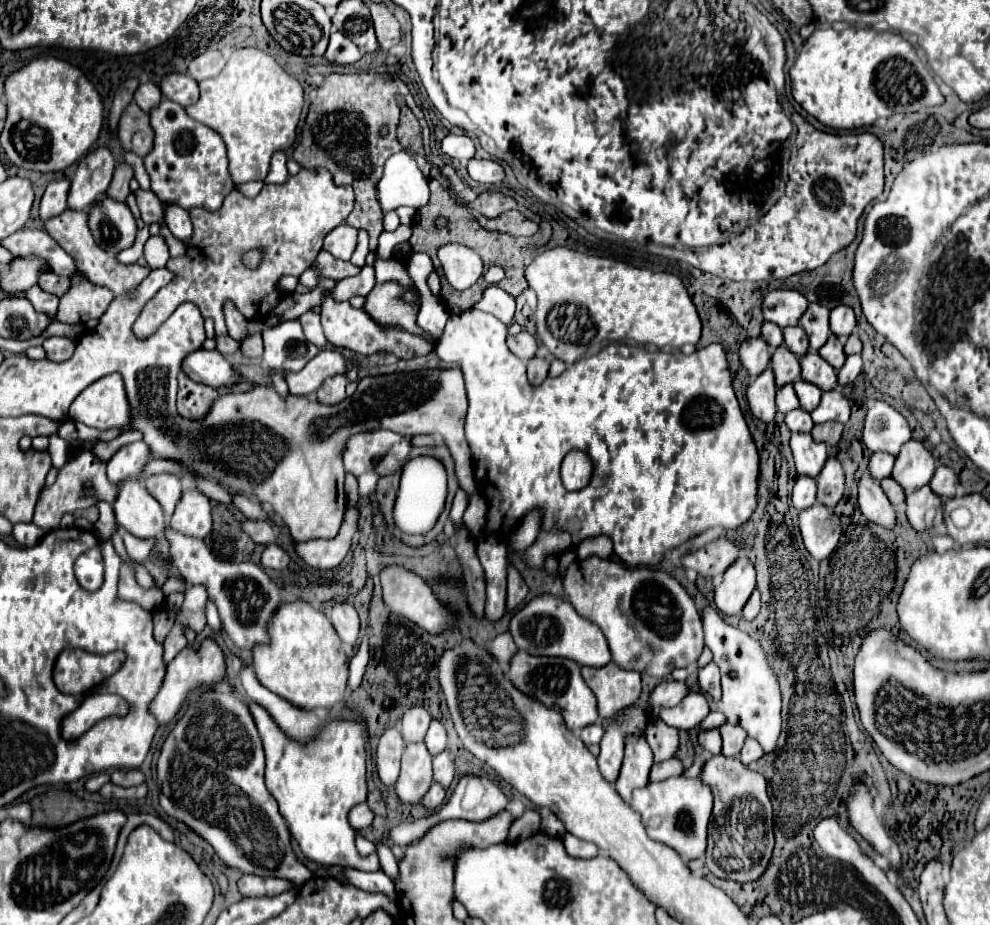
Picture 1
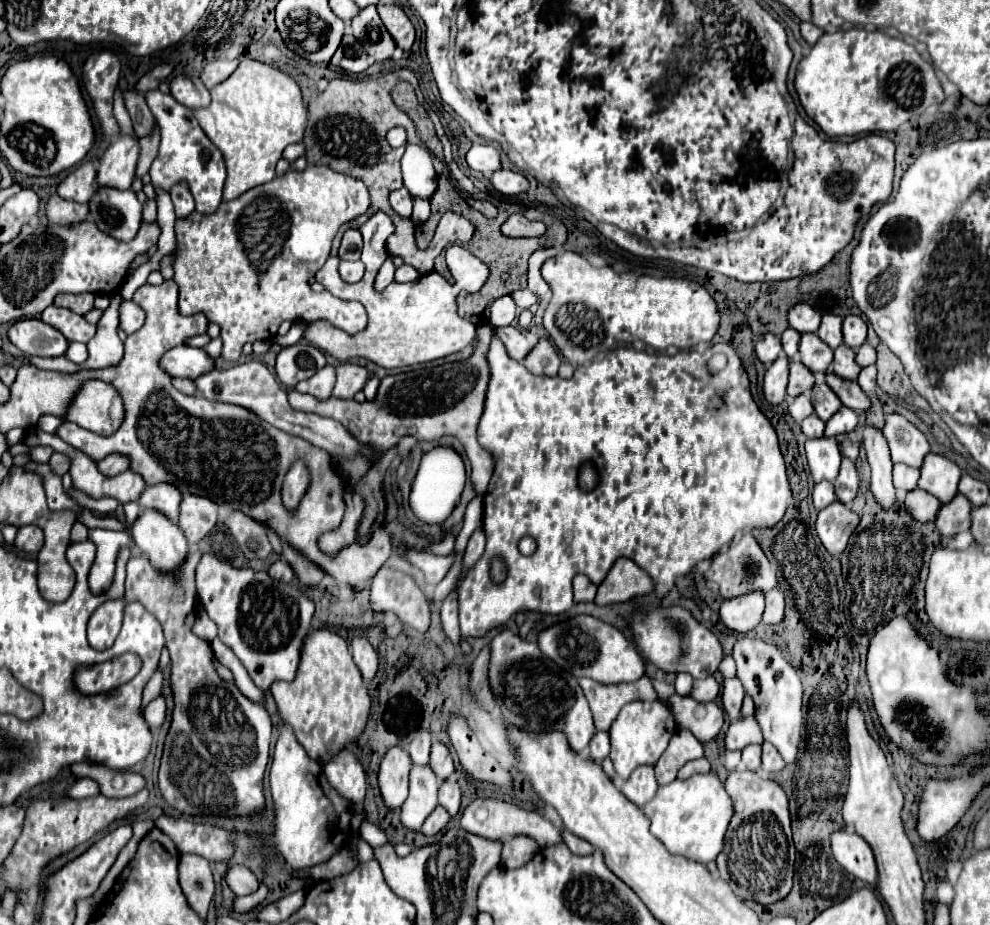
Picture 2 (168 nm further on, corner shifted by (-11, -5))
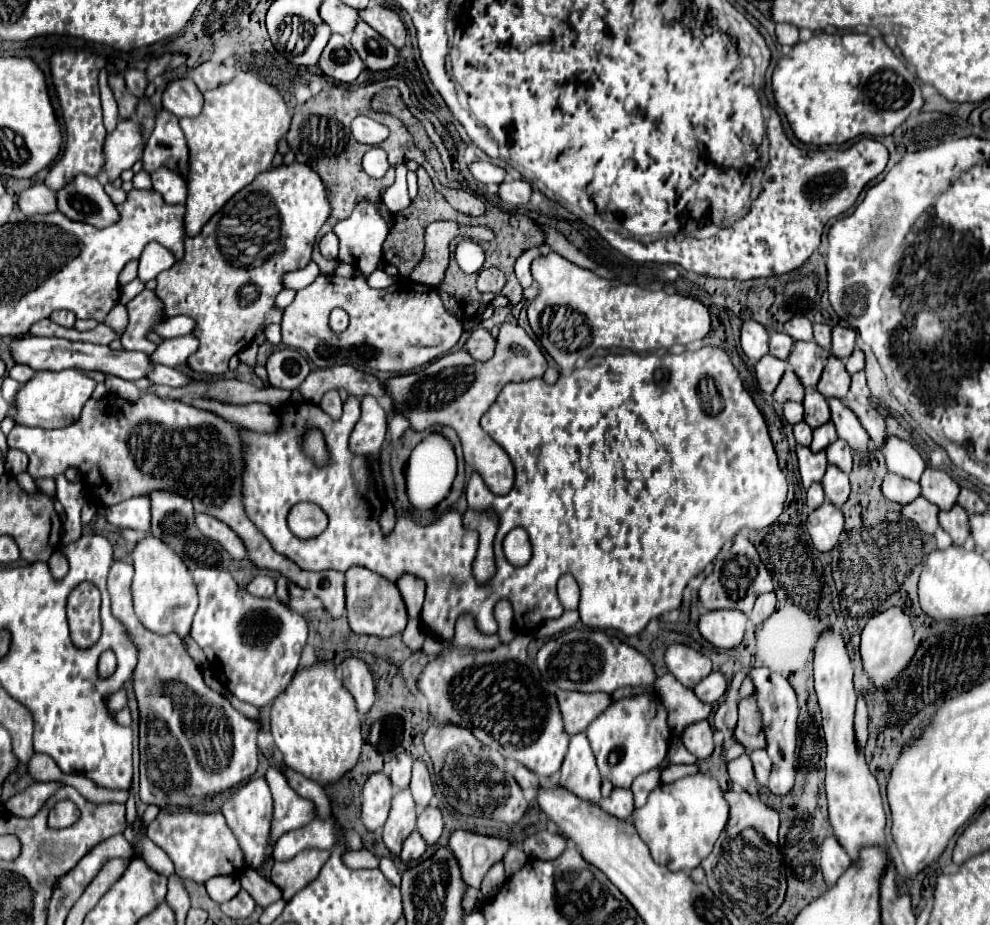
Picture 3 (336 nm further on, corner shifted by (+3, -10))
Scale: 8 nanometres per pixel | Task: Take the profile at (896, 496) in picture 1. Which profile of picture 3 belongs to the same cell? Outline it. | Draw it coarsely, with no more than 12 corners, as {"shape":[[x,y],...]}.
{"shape":[[923,497],[903,505],[901,513],[933,535],[939,527],[937,505]]}

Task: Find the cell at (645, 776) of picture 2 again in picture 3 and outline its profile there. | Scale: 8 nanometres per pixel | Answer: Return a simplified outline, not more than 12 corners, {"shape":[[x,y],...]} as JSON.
{"shape":[[613,787],[601,809],[619,819],[633,813],[633,791]]}

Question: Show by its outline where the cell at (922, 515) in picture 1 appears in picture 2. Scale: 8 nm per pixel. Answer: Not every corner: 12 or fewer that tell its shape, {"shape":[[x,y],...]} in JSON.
{"shape":[[957,494],[943,504],[935,526],[955,536],[971,526],[971,502]]}

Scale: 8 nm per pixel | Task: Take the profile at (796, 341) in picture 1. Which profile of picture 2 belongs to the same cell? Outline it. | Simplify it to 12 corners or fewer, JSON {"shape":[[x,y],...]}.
{"shape":[[803,334],[799,358],[827,374],[833,350],[817,334]]}

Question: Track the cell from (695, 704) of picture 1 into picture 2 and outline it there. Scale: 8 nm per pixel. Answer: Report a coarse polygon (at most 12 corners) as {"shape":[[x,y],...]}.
{"shape":[[673,694],[667,704],[677,726],[699,742],[721,732],[725,712],[717,702]]}

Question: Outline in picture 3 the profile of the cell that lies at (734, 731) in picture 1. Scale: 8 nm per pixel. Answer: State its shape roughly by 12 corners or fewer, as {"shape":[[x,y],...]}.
{"shape":[[747,753],[729,761],[735,787],[759,793]]}

